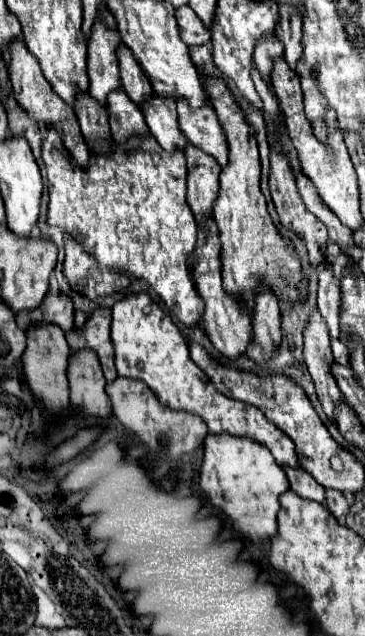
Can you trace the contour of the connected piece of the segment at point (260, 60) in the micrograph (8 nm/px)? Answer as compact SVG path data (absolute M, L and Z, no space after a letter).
M271 35L271 39L263 39L259 47L255 49L255 67L261 75L261 79L271 87L271 71L273 71L273 61L283 57L283 45L281 41Z

